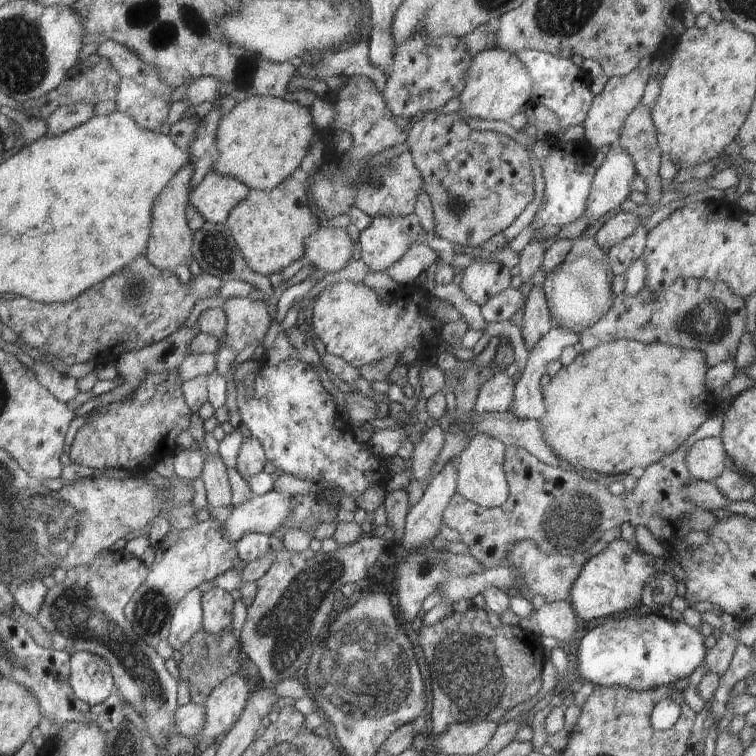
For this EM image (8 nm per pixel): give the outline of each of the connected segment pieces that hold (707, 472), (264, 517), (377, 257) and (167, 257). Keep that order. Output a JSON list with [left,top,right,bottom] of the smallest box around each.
[[685,437,726,483],[225,489,292,542],[359,215,429,273],[145,163,194,271]]

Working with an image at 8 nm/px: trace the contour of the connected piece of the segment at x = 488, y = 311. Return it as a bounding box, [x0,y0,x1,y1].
[481,287,525,324]

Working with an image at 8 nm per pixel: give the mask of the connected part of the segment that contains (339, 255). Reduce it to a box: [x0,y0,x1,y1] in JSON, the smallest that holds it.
[303,224,355,273]

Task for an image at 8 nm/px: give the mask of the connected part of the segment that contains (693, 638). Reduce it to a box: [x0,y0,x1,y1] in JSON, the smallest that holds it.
[570,607,705,691]

